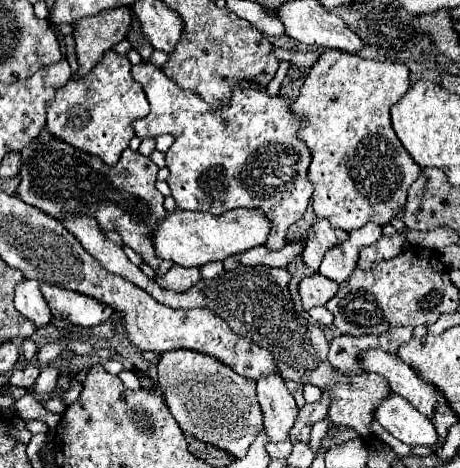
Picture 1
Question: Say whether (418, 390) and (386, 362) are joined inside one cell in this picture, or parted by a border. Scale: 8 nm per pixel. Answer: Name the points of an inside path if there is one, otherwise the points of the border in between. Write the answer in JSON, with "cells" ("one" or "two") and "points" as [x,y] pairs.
{"cells":"one","points":[[398,379]]}

